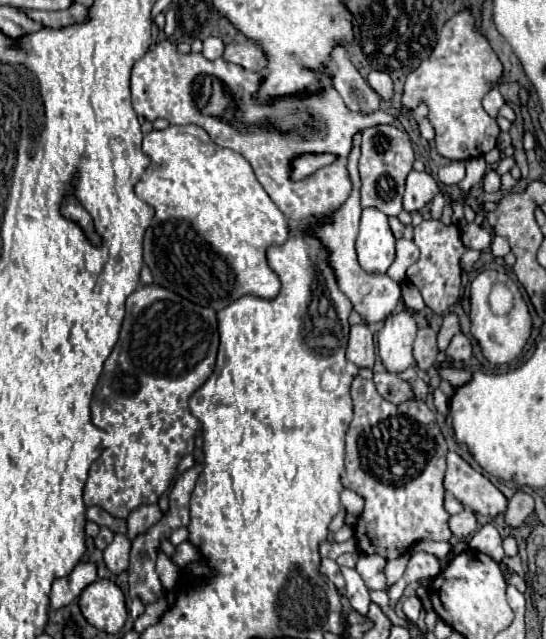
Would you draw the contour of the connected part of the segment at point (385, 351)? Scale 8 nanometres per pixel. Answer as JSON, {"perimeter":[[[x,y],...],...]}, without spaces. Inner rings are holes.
{"perimeter":[[[409,311],[385,319],[383,329],[377,333],[377,349],[387,371],[401,373],[413,365],[411,349],[415,333],[417,323]]]}

